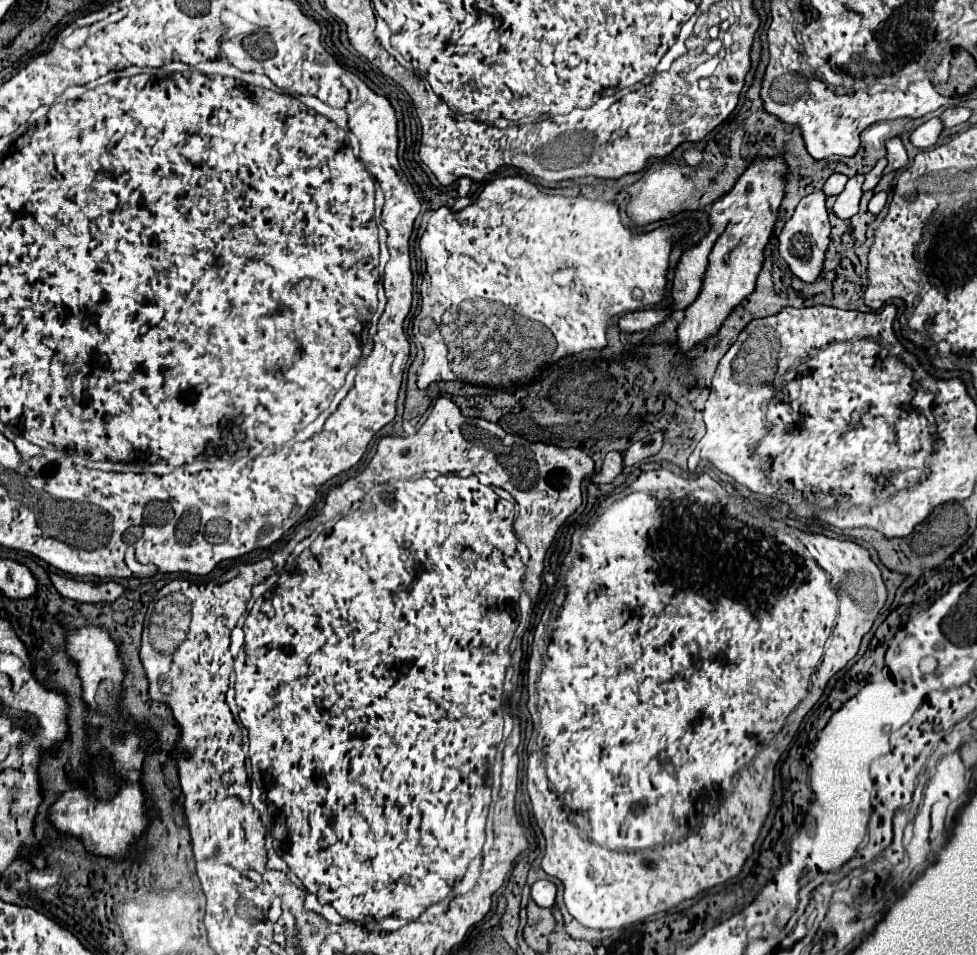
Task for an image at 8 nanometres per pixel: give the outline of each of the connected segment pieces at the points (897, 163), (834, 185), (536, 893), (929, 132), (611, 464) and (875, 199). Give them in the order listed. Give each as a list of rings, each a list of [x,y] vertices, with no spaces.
[[[893,137],[887,141],[887,167],[883,173],[891,173],[891,171],[899,171],[907,165],[907,151],[901,143],[899,137]]]
[[[833,173],[833,175],[825,181],[825,185],[823,185],[823,193],[825,193],[827,197],[839,195],[839,193],[843,191],[845,183],[847,183],[847,177],[845,177],[845,175],[841,175],[841,173]]]
[[[535,881],[531,887],[531,899],[539,905],[539,907],[547,907],[551,909],[555,903],[555,885],[551,881]]]
[[[935,117],[935,119],[929,119],[925,121],[923,125],[919,125],[913,135],[911,135],[911,145],[919,147],[919,149],[929,149],[937,143],[941,135],[941,121]]]
[[[617,451],[607,453],[601,471],[591,475],[591,483],[611,483],[611,481],[621,473],[621,467],[623,467],[623,457],[621,457],[621,453],[617,453]]]
[[[879,191],[879,193],[875,193],[875,195],[871,197],[871,201],[869,201],[869,211],[871,211],[873,215],[879,215],[879,211],[885,207],[885,203],[887,203],[887,193],[885,193],[885,191]]]

